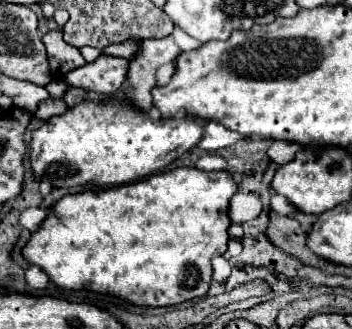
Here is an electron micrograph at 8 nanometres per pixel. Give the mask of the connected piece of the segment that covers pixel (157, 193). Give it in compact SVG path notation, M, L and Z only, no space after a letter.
M180 167L120 187L72 193L52 207L42 227L30 237L22 255L64 289L110 293L144 307L178 305L208 293L212 279L210 261L224 255L228 249L228 227L232 225L228 207L236 191L238 185L228 171L208 173L196 167Z

